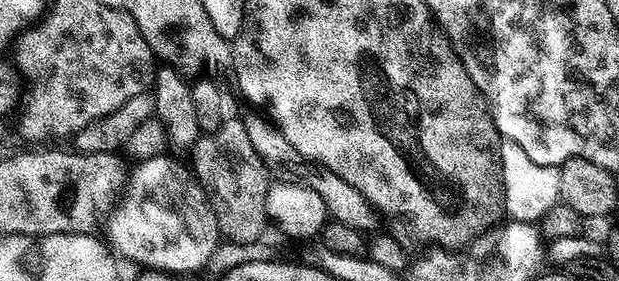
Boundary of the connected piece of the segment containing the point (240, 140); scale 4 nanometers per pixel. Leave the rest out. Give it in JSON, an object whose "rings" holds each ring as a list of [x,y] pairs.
{"rings":[[[227,117],[212,134],[196,139],[188,157],[194,161],[197,185],[216,216],[219,235],[236,244],[252,244],[268,227],[266,197],[272,181],[265,161],[257,155],[241,117]]]}

